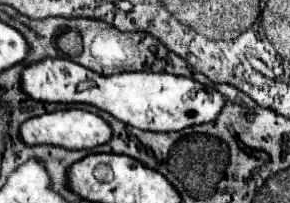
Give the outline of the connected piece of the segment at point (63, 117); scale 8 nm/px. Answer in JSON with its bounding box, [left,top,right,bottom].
[20,108,112,148]

